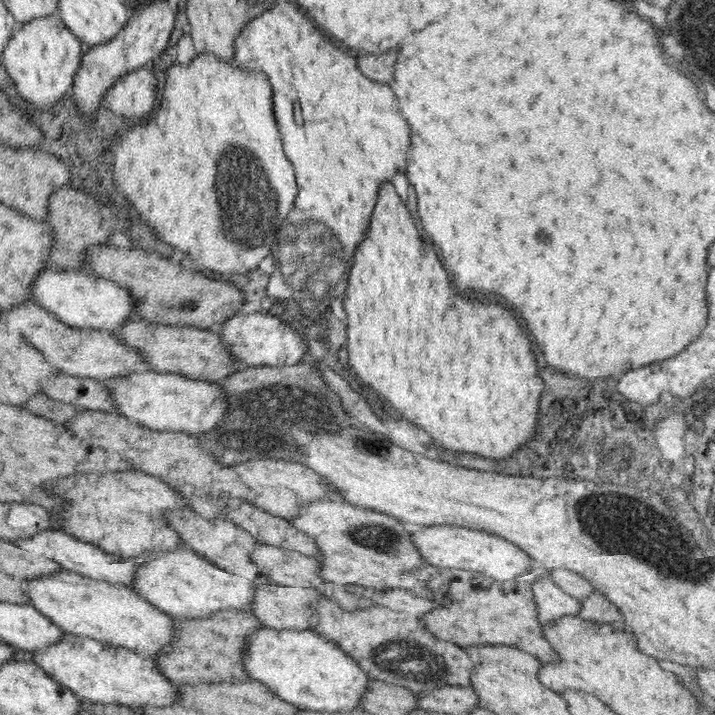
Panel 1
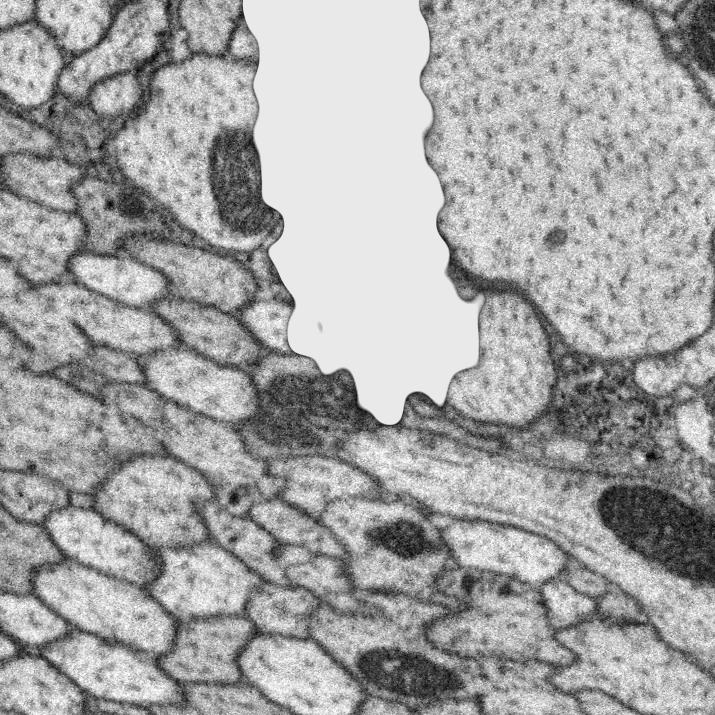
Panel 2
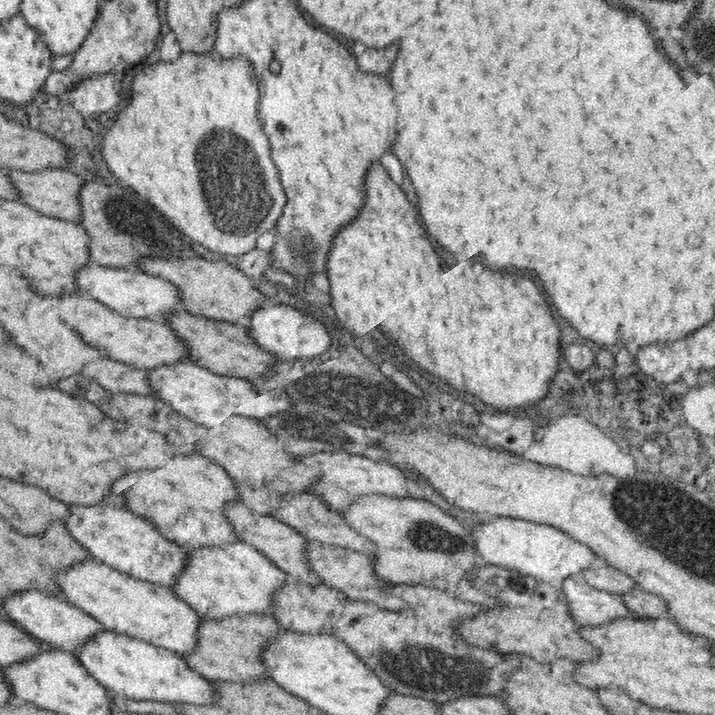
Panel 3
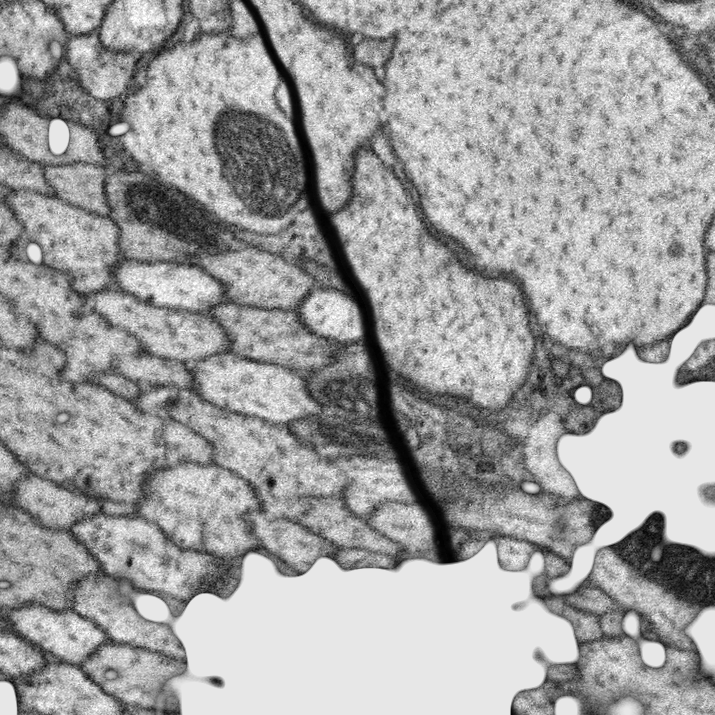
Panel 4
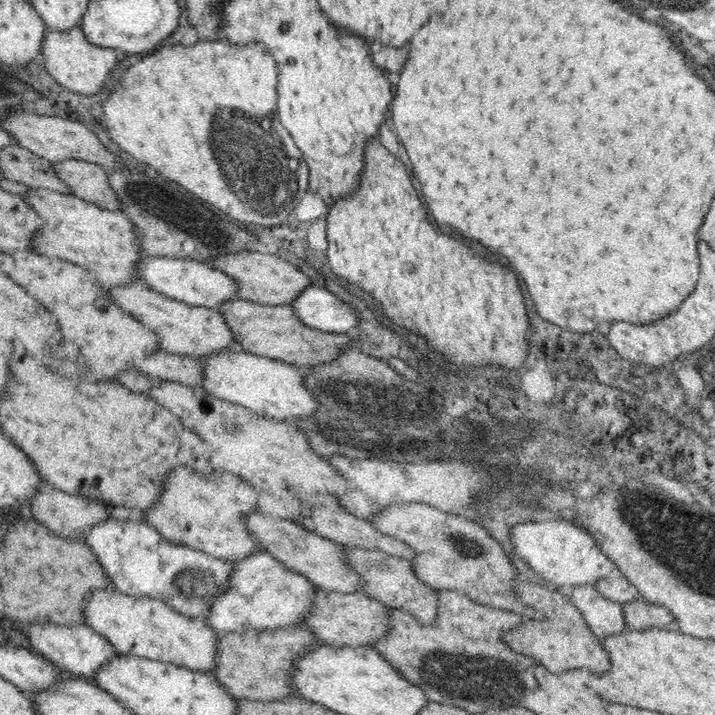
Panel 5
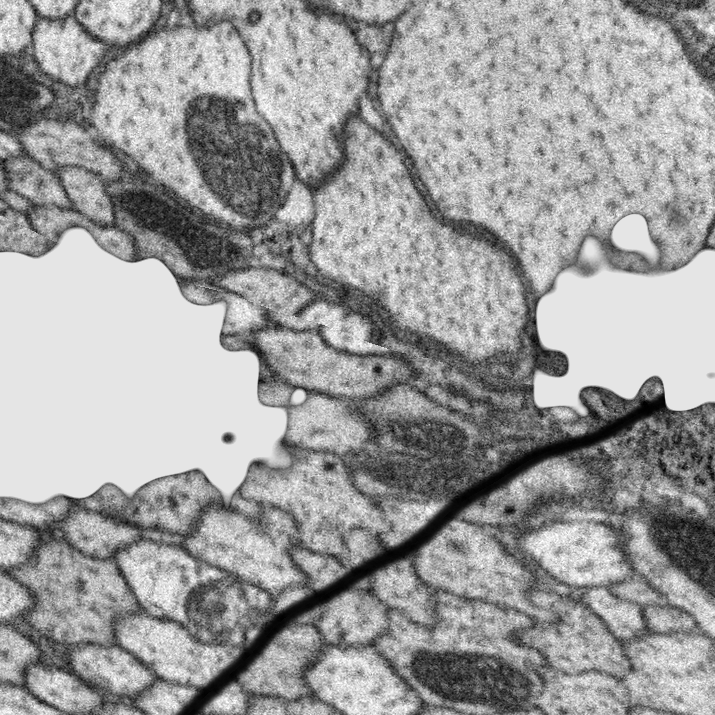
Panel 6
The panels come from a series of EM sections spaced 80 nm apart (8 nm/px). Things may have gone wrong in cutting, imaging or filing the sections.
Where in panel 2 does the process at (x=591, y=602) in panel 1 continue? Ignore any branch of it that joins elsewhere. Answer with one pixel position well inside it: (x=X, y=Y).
(x=617, y=606)

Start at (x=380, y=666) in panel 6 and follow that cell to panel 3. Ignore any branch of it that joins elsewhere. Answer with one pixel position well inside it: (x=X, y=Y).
(x=320, y=667)

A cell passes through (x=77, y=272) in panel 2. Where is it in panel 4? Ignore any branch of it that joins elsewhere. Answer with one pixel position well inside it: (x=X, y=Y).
(x=171, y=285)

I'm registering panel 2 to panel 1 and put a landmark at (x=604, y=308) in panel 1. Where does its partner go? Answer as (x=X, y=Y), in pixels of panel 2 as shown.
(x=618, y=302)

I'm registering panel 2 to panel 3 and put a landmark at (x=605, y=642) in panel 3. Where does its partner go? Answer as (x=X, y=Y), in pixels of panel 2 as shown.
(x=594, y=650)

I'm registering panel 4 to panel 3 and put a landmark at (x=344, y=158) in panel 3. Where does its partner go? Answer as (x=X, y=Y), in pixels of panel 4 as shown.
(x=338, y=156)

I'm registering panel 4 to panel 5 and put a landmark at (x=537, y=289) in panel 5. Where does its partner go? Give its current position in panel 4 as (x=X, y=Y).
(x=540, y=297)

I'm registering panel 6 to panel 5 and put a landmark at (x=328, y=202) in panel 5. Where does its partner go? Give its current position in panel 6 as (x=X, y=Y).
(x=316, y=204)

